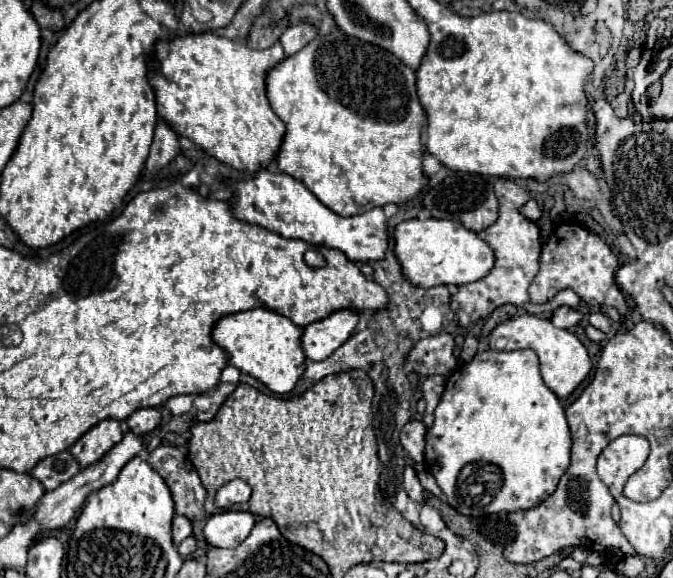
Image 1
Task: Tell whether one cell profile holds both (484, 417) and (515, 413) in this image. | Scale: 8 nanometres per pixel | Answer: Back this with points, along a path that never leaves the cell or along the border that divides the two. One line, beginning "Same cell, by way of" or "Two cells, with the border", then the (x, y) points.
Same cell, by way of (500, 418)

